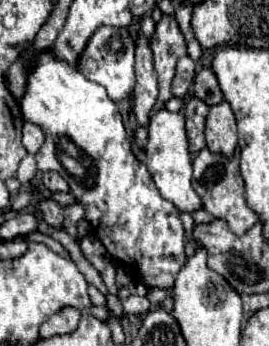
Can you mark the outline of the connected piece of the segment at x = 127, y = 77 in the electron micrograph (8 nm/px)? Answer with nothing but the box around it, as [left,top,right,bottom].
[79,27,135,101]

